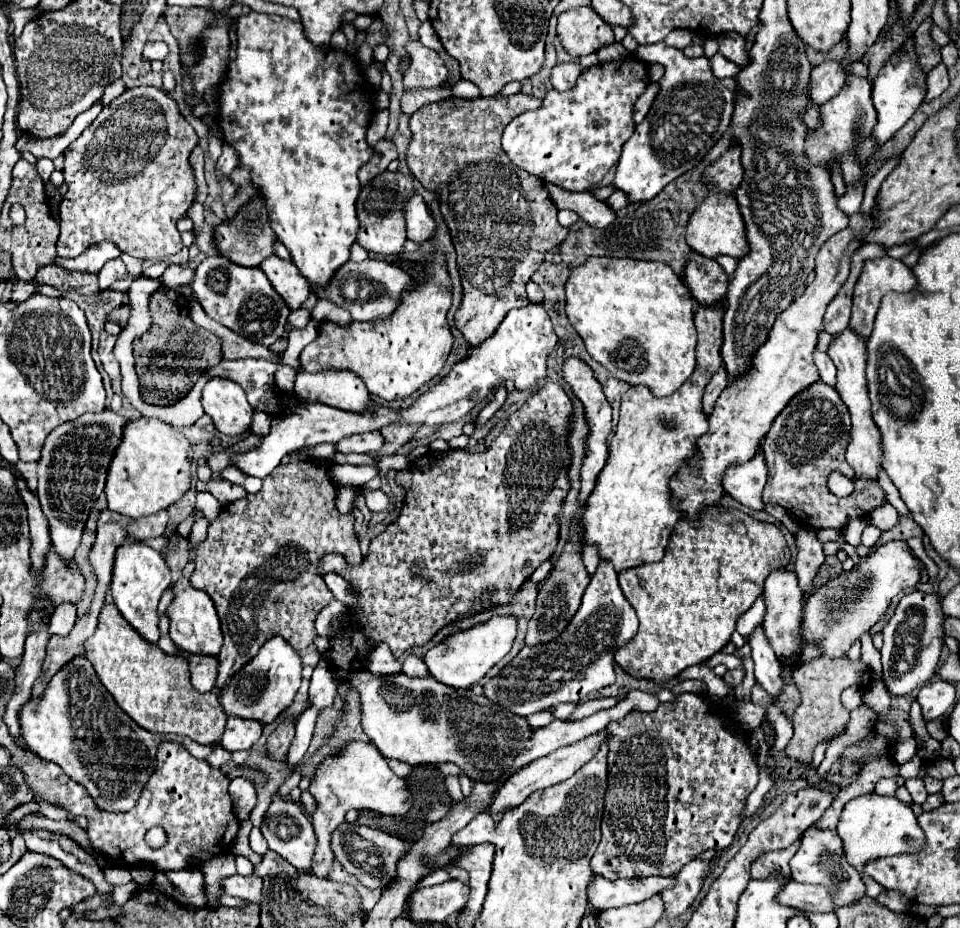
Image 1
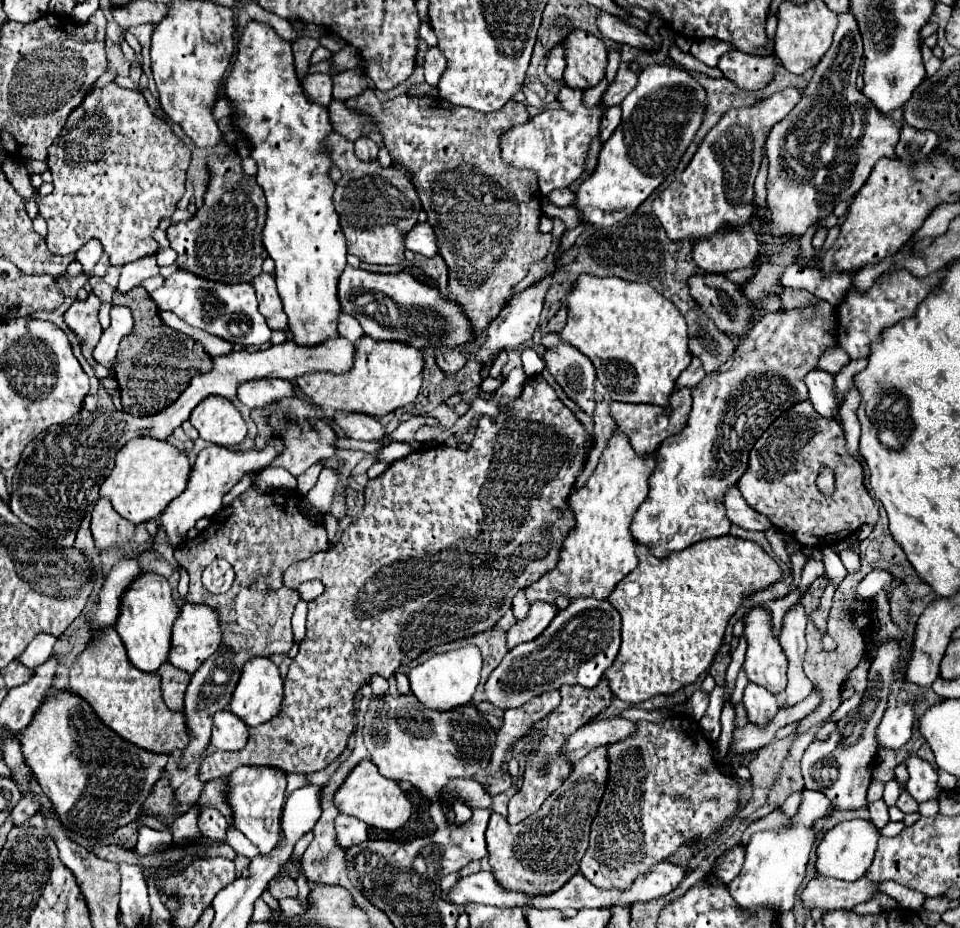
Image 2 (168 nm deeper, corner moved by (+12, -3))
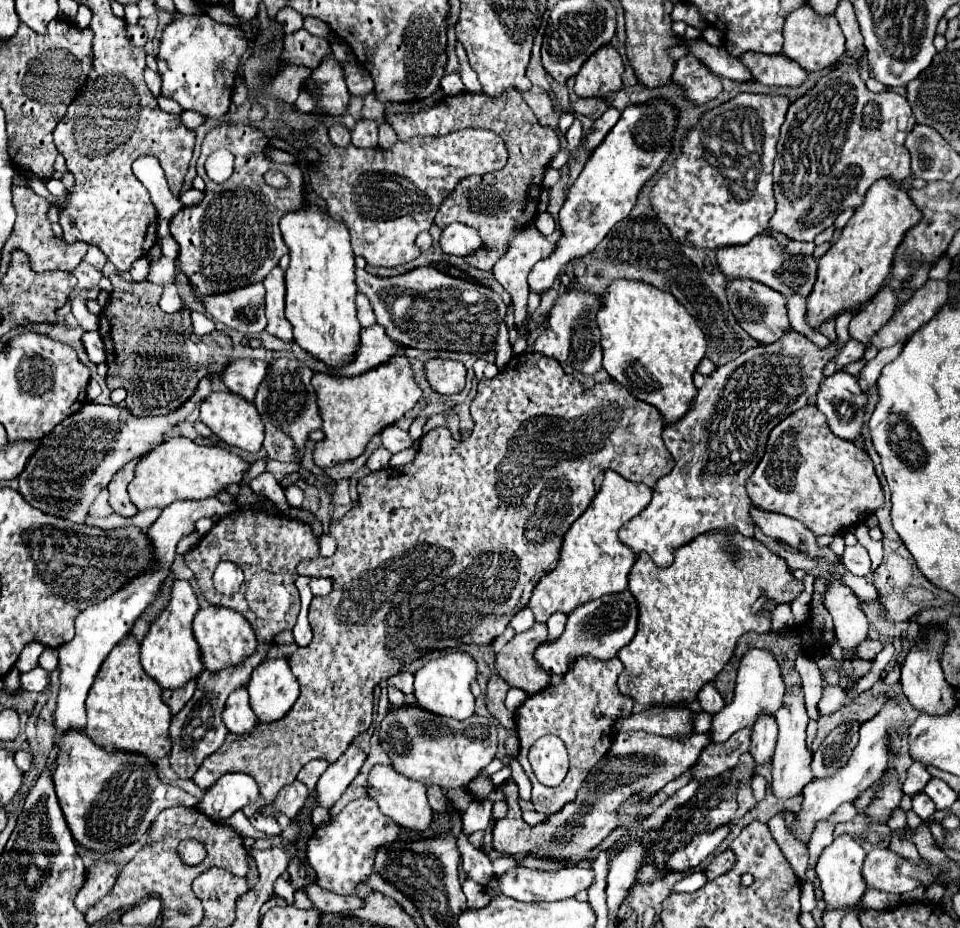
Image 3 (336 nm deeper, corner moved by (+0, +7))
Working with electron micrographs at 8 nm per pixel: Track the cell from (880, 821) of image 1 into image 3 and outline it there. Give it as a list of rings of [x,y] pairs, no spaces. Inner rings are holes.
[[[841,835],[837,837],[829,847],[825,847],[825,851],[821,853],[819,861],[817,861],[817,877],[821,881],[821,889],[823,889],[823,901],[825,901],[825,909],[851,909],[859,903],[859,899],[863,897],[867,885],[861,877],[861,865],[865,861],[865,851],[861,849],[861,841],[857,837],[849,837],[849,835]]]

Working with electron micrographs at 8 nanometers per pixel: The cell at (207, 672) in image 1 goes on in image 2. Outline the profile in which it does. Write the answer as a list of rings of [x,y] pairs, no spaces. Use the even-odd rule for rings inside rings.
[[[163,663],[159,675],[163,681],[163,699],[167,707],[173,711],[179,711],[183,707],[183,697],[185,697],[191,675],[187,671],[173,667],[171,663]]]

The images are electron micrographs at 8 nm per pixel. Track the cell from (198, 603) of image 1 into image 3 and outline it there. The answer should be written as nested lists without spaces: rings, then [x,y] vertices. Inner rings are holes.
[[[227,607],[199,609],[193,621],[193,631],[201,647],[201,657],[207,671],[221,671],[231,665],[241,665],[247,657],[251,657],[253,651],[257,651],[255,631],[249,625],[249,621],[245,621],[241,613]]]

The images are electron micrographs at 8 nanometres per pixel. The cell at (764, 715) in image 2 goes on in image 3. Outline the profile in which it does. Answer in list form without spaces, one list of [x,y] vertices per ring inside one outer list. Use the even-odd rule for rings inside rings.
[[[765,715],[753,725],[753,733],[751,733],[749,753],[753,755],[755,765],[765,765],[765,763],[771,761],[773,751],[775,751],[775,743],[777,743],[775,717]]]

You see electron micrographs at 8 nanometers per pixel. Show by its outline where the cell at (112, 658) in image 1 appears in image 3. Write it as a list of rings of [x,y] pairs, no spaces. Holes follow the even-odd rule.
[[[125,637],[103,661],[93,689],[87,697],[87,729],[85,733],[103,749],[141,753],[153,763],[165,757],[171,749],[167,735],[171,723],[171,711],[161,701],[161,689],[143,671],[139,661],[139,645],[133,637]]]

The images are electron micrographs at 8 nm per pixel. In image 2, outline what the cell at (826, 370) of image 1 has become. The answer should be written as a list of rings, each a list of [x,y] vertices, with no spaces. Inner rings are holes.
[[[809,371],[805,375],[805,383],[809,387],[809,401],[813,403],[815,411],[835,419],[837,417],[837,401],[833,397],[833,375],[827,371]]]

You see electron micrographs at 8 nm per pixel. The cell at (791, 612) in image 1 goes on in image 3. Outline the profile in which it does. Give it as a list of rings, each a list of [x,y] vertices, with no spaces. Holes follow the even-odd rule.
[[[751,649],[741,659],[741,667],[739,667],[739,673],[737,673],[731,705],[725,705],[713,717],[713,723],[711,723],[711,729],[709,729],[713,743],[725,743],[735,731],[755,725],[755,721],[761,715],[775,715],[777,709],[783,705],[783,695],[785,695],[785,683],[781,679],[779,663],[775,661],[775,657],[769,651]]]

